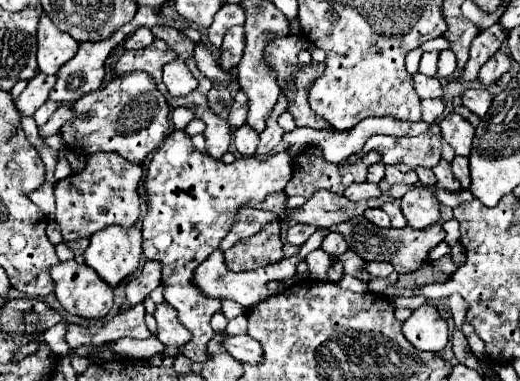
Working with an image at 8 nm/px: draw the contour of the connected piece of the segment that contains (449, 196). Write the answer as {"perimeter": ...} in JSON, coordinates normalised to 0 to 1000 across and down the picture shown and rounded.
{"perimeter":[[[821,491],[821,496],[833,496],[833,507],[840,512],[840,522],[852,533],[852,538],[860,538],[860,543],[879,543],[879,538],[887,538],[887,533],[894,533],[894,528],[906,528],[910,522],[910,507],[902,507],[902,501],[883,501],[883,507],[863,507],[863,501],[852,501],[852,496],[840,496],[840,491]]]}

